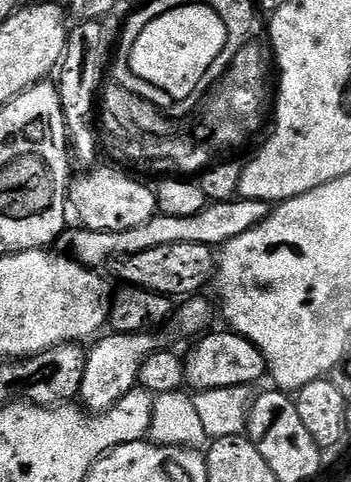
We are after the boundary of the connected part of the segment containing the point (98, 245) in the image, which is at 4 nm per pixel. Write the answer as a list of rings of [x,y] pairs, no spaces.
[[[239,196],[231,202],[209,203],[203,210],[196,212],[196,216],[168,216],[159,212],[148,224],[142,224],[140,228],[132,228],[128,232],[100,232],[82,228],[74,238],[72,257],[82,266],[102,268],[98,266],[105,262],[113,263],[119,256],[144,252],[148,248],[164,248],[168,244],[204,244],[211,248],[221,248],[269,218],[271,209],[269,202]]]

